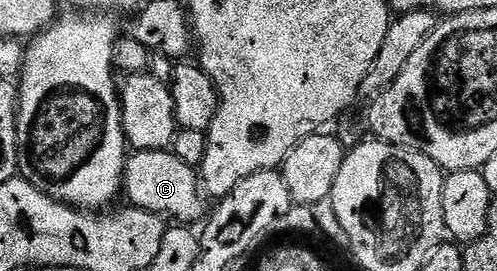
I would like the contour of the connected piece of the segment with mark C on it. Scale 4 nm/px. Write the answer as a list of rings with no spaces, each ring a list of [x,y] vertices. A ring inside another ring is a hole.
[[[136,150],[127,159],[127,166],[123,170],[123,190],[132,207],[144,210],[150,214],[158,214],[167,220],[174,220],[179,224],[195,224],[199,217],[202,219],[204,191],[201,189],[201,178],[196,167],[177,160],[177,156],[170,150]]]

